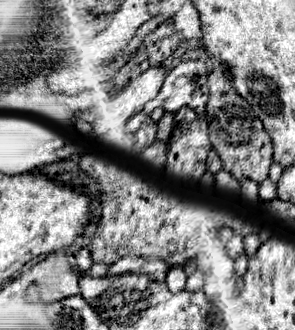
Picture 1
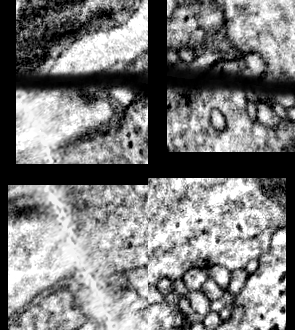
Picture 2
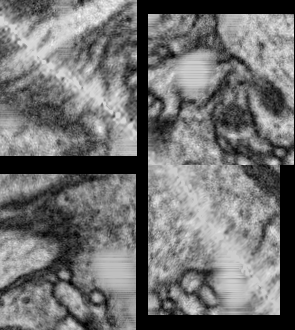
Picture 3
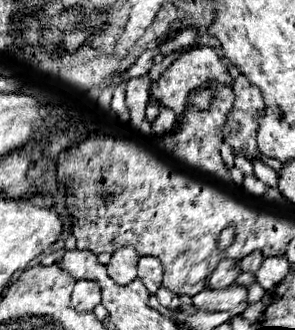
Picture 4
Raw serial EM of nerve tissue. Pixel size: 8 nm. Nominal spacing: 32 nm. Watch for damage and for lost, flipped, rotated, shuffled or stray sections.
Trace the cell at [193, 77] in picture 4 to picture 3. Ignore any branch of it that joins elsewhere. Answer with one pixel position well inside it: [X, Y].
[164, 78]

